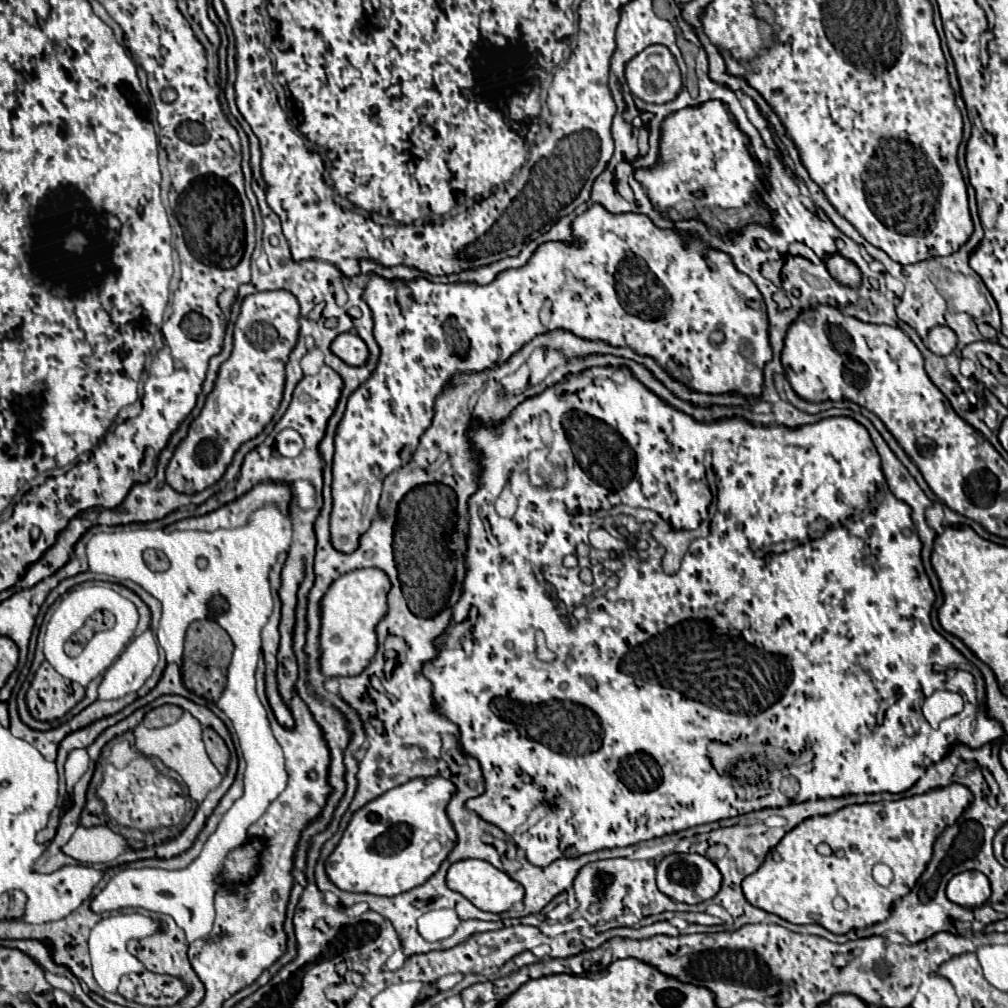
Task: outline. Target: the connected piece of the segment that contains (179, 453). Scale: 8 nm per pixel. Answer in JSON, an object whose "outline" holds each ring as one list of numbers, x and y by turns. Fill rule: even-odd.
{"outline":[[284,289,262,291,262,293,248,295,242,301,242,309,234,325,232,355,226,363,222,363,214,391,208,395,202,413,192,421,186,439,178,445,178,449,174,451,174,457,168,463,166,481,170,483,170,487,174,487,174,491,192,495,214,485,226,473,226,467,232,463,232,457,240,449,240,445,254,439,272,421,272,415,276,413,282,401,282,391,286,383,286,363,288,363,290,351,296,347,298,331,300,331,300,305,292,293]]}

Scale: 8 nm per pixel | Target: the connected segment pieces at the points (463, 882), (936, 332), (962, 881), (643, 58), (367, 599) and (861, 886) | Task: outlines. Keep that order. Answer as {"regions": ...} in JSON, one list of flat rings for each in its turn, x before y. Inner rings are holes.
{"regions":[[[466,859,466,861,458,861,448,869,446,875,446,883,452,891,462,893,468,901,472,901,478,909,488,911,488,913,504,913,508,909,514,907,514,903,524,899,524,887,516,881,512,881,504,871,496,869,494,865,490,865,488,861,480,861,480,859]],[[934,327,924,343,934,355,950,355,956,349,956,335,948,327]],[[966,871,956,875,948,887,946,887,946,895,952,903,964,907,964,909,978,909,984,903,988,903,990,899,990,883,986,879,986,875,978,873,978,871]],[[650,45,626,65,632,93,646,103,666,103,682,89,676,59,664,45]],[[358,569,336,579,322,599,322,631,320,631,320,665,326,677,360,675,378,651,378,635,374,627,386,617,386,595,390,579,380,569]],[[954,783,924,795,890,803,850,805,826,817,806,819,786,833,756,873,742,881,744,895,754,907,790,923,818,923,836,935,882,923,890,917,894,903,914,889,914,883,932,859,936,839,960,819,972,799,972,793,964,785],[820,843,830,845,830,857,816,851],[876,863,886,863,894,871,892,885,882,887,872,879],[838,895,848,903,844,911,836,911,832,905]]]}

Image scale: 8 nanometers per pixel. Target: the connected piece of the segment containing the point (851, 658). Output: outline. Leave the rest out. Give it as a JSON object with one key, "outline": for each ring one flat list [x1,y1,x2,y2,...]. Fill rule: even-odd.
{"outline":[[592,367,592,369,582,371,582,373,576,375,576,377,570,377,570,379,566,379,566,381,562,381,562,383,558,383,558,385,546,389,542,395,536,395,536,397,524,401,520,407,516,407,516,409,512,411,510,419,506,419,498,429,480,427,480,429,476,429,476,431,470,431,470,439,472,439,474,447,482,451,482,457,480,457,480,461,482,461,482,473,480,473,480,489,476,491,476,495,470,497,470,537,468,537,468,551,466,551,468,575,466,575,466,581,464,581,464,595,462,595,462,599,458,601,458,605,454,607,454,623,456,623,456,625,462,625,462,623,466,623,472,615,476,615,476,619,474,619,476,623,474,623,472,629,468,629,468,631,464,633,462,641,456,643,454,647,438,647,438,659,426,663,426,665,422,667,422,673,424,673,424,677,430,679,432,685,434,685,434,701,436,701,438,711,440,711,444,717,448,717,452,723,456,723,456,725,460,727,460,731,462,731,462,739,460,739,460,741,462,741,464,753,476,757,476,759,480,761,480,765,482,765,482,773,484,773,484,781,486,781,486,791,484,791,480,797,476,797,476,799,468,799,468,801,466,801,466,807,468,807,470,811,478,813,484,821,488,821,488,823,500,827,506,835,510,835,510,837,514,839,514,843,516,843,520,849,524,849,524,853,526,853,526,857,528,857,528,861,530,861,532,865,548,867,554,859,562,859,562,857,572,859,572,857,586,855,586,853,594,853,594,851,602,851,602,849,630,847,630,845,636,845,636,843,640,843,640,841,648,841,648,839,654,839,654,837,664,837,664,835,670,835,670,833,684,831,684,829,688,829,688,827,696,827,696,825,704,825,704,823,712,823,712,821,720,821,720,819,728,819,728,817,736,817,736,815,746,815,746,813,762,811,762,809,770,809,770,807,774,809,774,807,786,807,786,805,790,805,790,803,804,803,804,801,810,801,810,799,836,799,836,797,846,797,846,795,882,793,882,791,904,793,904,791,908,791,908,789,926,773,926,763,938,763,938,761,942,761,942,757,946,757,946,755,952,751,954,745,962,743,962,745,968,745,968,747,972,747,972,749,978,749,978,747,986,745,986,739,984,739,984,737,982,737,982,739,976,739,976,731,974,731,974,723,972,723,974,717,976,717,976,711,978,711,978,705,980,705,980,703,978,703,978,697,976,697,976,681,974,681,974,677,970,675,970,671,962,669,962,667,968,665,968,661,966,661,966,657,964,657,960,651,954,651,954,647,952,647,940,633,936,633,936,631,932,629,932,623,930,623,930,609,932,609,936,597,934,597,930,579,928,579,928,575,926,575,926,571,924,571,924,567,922,567,922,559,920,559,922,541,920,541,920,537,918,537,918,533,916,533,916,527,914,527,914,521,912,521,912,511,910,511,910,507,908,507,904,501,896,499,896,497,892,495,892,491,888,489,886,479,884,479,884,473,882,473,882,469,880,469,880,457,878,457,878,453,876,453,876,447,874,447,874,443,872,443,868,431,866,431,860,423,856,423,856,421,852,421,852,419,846,419,846,417,828,417,828,419,822,419,820,423,804,425,804,427,800,427,800,429,788,429,788,427,756,427,756,425,750,425,750,423,746,423,746,421,742,421,742,419,726,419,726,421,720,421,720,423,710,423,710,425,706,425,706,423,697,422,692,417,684,415,684,413,678,413,676,409,668,407,668,405,666,405,664,401,660,401,654,393,650,393,644,385,640,385,628,371,624,371,624,369,622,369,622,371,620,371,620,369,614,369,614,371,612,371,610,367],[534,449,548,449,548,459,554,463,554,467,564,469,564,473,566,473,566,483,564,483,562,489,544,489,544,487,536,487,536,485,530,483,530,479,528,479,528,455,530,455],[504,489,508,489,508,491,510,491,512,495,516,495,516,499,518,499,518,509,516,509,516,513,514,513,512,519,500,517,500,515,496,513,496,509,494,509,494,503,496,503,496,499,500,497,500,493,502,493],[620,503,622,503,622,505,628,505,628,507,652,509,652,511,656,511,664,521,668,521,670,525,674,525,676,529,682,529,682,531,698,529,706,519,710,519,710,535,692,541,692,545,686,549,686,555,684,555,684,559,682,559,682,567,680,567,680,571,678,571,676,575,664,575,662,565,660,565,660,561,662,561,662,547,654,543,654,545,650,545,650,549,648,549,646,553,638,553,638,551,634,549,634,551,630,553,630,559,628,559,628,553,622,553,622,555,620,555,620,561,622,561,624,567,622,567,622,571,618,571,620,581,618,581,618,585,616,585,614,589,602,589,602,587,604,587,604,581,602,581,602,579,600,579,600,581,596,579,594,585,586,585,586,583,582,583,582,581,578,579,578,571,576,571,576,569,574,569,572,573,568,573,568,569,562,565,562,559,564,559,566,555,570,555,570,553,572,553,572,555,576,553,576,545,588,537,588,531,590,531,592,521,594,521,596,517,598,517,598,519,606,517,606,513,608,513,610,509,618,507],[712,627,724,627,724,631,720,633,722,637,714,635],[536,631,544,631,548,649,558,655,558,659,556,659,554,663,544,663,544,661,540,661,540,659,536,657,536,641,534,641,534,633,536,633],[740,635,742,635,742,639,744,639,746,643,756,645,760,651,766,651,768,655,772,655,770,661,768,661,768,663,770,663,770,665,768,665,768,667,770,667,770,673,764,671,764,681,766,681,766,675,768,675,768,681,764,683,764,691,762,691,762,693,764,693,764,699,762,699,760,703,752,705,752,707,740,709,742,713,722,711,722,709,710,707,710,705,706,705,706,703,688,699,688,697,686,697,686,643,694,643,694,639,730,639,730,637,732,637,732,639,740,639],[936,671,938,671,938,689,952,689,952,687,954,687,954,691,960,691,960,685,966,685,966,711,962,711,958,717,948,719,948,721,942,725,942,729,932,731,930,725,928,725,928,721,924,719,920,707,922,707,922,701,924,701,930,693,936,691],[720,739,730,739,732,745,744,745,744,743,748,743,748,745,764,745,764,747,766,747,766,745,772,745,772,747,780,747,782,753,788,753,788,757,786,757,786,761,784,761,788,773,794,775,794,777,800,781,800,791,798,791,798,795,796,795,792,801,788,801,788,797,782,795,780,789,760,789,760,791,764,791,762,795,756,795,756,791,752,791,752,789,744,789,744,793,738,793,738,791,732,787,732,779,730,779,730,777,724,777,724,775,720,775,720,773,716,773,716,769,714,769,714,765,712,765,712,761,710,761,710,757,708,757,708,743,720,741]]}

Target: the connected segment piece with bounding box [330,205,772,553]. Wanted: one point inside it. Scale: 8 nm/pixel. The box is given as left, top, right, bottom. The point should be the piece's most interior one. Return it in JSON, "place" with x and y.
{"place":[630,284]}

